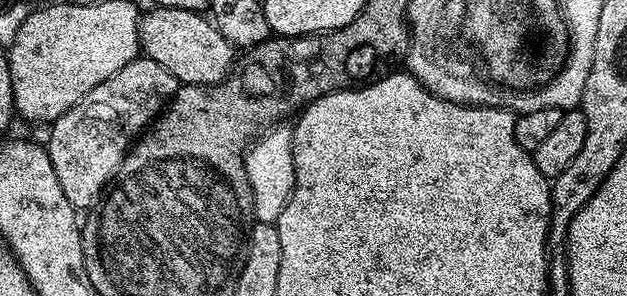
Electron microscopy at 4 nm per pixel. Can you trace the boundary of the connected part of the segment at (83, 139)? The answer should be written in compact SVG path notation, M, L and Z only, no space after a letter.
M139 56L131 60L131 64L115 72L115 76L103 80L103 84L91 88L91 92L87 92L87 96L83 96L79 104L63 112L63 116L59 116L48 127L49 159L55 168L55 176L59 176L59 188L63 188L63 196L67 196L74 210L89 212L100 203L107 187L116 179L117 169L123 164L125 155L129 153L133 143L149 129L154 119L164 111L167 103L174 98L178 85L177 78L171 76L171 72L163 68L163 64Z

